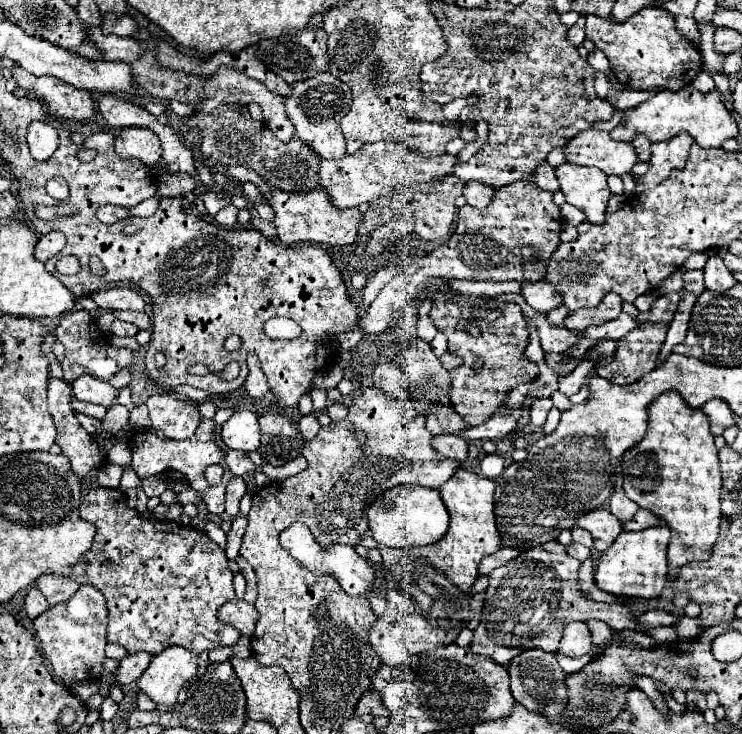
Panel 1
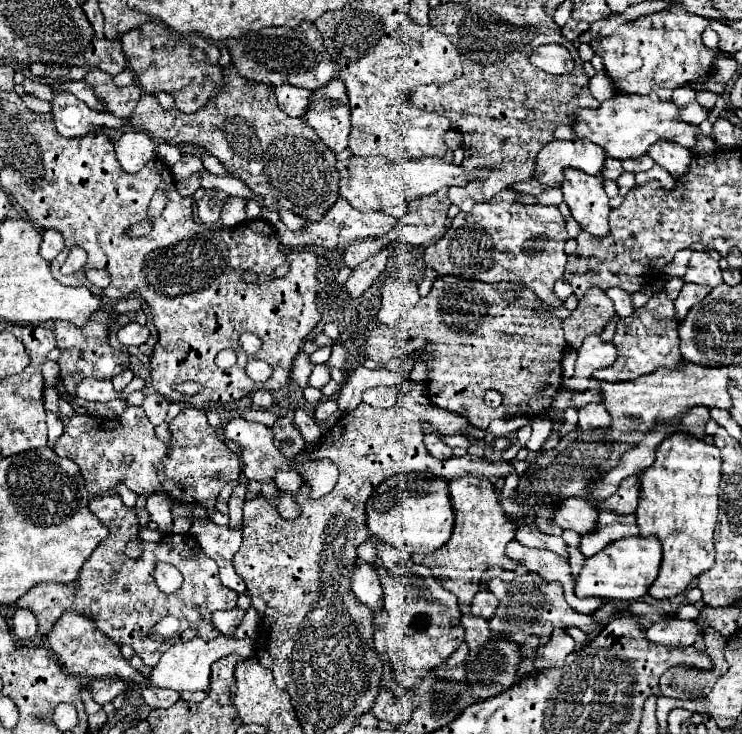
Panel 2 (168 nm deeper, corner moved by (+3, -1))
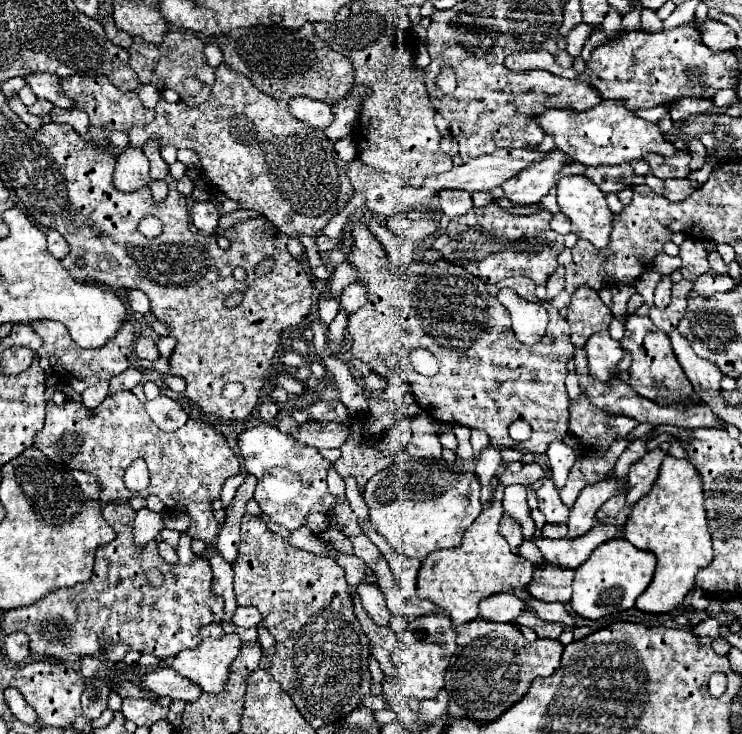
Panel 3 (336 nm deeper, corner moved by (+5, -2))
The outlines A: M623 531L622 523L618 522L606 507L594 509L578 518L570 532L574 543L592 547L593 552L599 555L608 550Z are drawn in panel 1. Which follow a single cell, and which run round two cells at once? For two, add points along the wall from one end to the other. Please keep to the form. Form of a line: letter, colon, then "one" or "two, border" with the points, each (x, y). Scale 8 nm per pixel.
A: two, border (576, 524), (578, 527), (583, 527), (590, 534), (593, 547)

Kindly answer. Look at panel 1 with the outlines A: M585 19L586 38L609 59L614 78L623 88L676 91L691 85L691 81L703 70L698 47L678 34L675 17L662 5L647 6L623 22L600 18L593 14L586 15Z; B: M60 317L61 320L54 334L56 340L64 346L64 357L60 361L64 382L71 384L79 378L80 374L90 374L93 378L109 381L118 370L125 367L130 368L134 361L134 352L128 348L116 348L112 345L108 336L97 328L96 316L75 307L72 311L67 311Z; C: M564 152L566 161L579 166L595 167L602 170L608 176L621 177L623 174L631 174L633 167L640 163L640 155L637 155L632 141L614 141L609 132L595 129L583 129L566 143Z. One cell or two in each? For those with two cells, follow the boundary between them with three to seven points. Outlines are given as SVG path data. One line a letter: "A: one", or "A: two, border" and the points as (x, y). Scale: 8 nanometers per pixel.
A: one
B: one
C: one

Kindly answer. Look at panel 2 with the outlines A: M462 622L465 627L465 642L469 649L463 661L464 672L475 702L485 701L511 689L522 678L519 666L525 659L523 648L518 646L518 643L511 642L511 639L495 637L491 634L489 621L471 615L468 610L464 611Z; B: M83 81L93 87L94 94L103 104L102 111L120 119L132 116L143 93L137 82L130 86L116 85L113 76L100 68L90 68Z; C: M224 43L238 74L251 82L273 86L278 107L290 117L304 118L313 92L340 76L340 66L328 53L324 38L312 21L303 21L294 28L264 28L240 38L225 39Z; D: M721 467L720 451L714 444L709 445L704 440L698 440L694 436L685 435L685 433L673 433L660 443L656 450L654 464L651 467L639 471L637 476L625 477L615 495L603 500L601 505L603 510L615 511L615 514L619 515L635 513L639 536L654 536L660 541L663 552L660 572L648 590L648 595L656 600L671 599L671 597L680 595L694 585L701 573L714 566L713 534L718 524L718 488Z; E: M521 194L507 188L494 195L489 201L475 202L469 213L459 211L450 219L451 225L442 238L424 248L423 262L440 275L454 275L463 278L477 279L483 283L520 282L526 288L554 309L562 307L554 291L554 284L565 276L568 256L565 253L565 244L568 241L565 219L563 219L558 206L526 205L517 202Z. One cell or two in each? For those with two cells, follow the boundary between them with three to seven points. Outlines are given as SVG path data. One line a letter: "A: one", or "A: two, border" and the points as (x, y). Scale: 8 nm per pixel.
A: one
B: one
C: two, border (274, 87), (289, 83), (313, 91)
D: two, border (637, 475), (639, 491), (635, 512)
E: one

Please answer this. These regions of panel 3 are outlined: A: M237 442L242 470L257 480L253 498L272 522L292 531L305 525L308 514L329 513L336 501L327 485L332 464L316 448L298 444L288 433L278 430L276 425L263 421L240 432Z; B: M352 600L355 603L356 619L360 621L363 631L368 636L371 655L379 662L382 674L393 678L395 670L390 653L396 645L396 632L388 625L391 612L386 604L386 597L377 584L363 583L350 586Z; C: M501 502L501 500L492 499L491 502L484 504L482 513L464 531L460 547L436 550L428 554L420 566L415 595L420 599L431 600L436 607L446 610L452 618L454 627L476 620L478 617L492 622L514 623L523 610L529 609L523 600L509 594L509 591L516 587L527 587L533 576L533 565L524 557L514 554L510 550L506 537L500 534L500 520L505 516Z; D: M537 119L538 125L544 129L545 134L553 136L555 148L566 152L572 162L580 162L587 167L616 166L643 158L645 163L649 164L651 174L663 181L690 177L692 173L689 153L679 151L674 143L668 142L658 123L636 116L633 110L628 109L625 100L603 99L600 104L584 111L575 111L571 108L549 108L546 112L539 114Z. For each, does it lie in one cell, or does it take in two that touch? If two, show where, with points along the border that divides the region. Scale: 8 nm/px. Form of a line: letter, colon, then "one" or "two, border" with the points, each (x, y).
A: one
B: two, border (355, 586), (356, 594), (367, 615), (377, 625), (387, 625)
C: two, border (508, 593), (501, 591), (485, 596), (478, 603), (479, 616)
D: two, border (679, 152), (672, 156), (649, 152), (642, 157)

